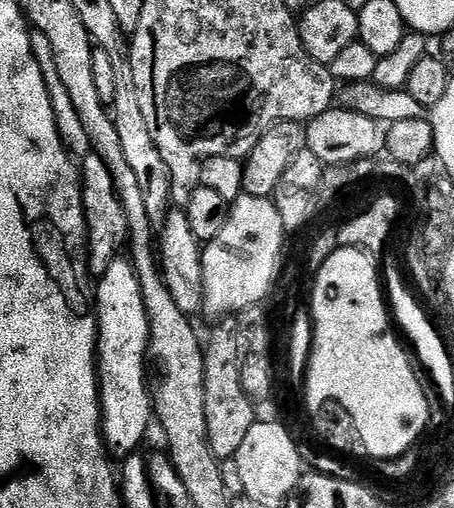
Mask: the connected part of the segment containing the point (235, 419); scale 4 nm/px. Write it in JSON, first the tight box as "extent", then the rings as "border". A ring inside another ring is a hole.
{"extent":[202,317,256,461],"border":[[[226,317],[210,335],[210,340],[205,340],[202,356],[204,357],[204,421],[208,425],[208,445],[214,456],[220,461],[233,460],[235,453],[240,449],[245,435],[251,431],[256,421],[254,415],[255,400],[248,397],[242,384],[242,361],[244,347],[240,342],[240,323],[237,318]]]}

